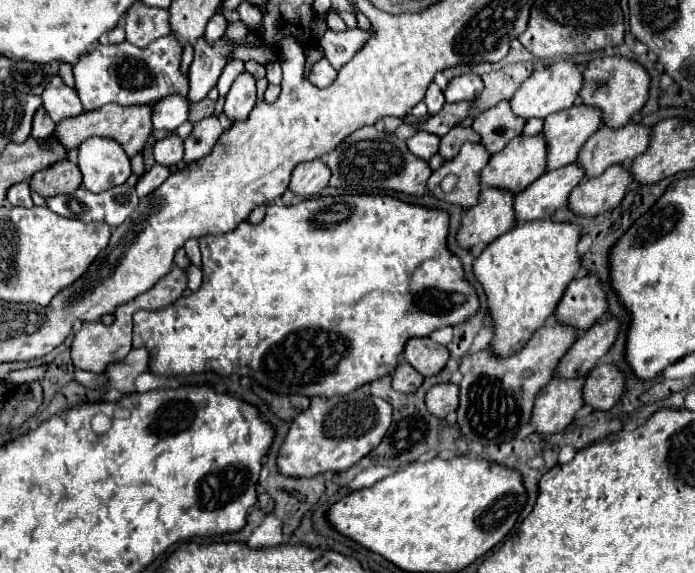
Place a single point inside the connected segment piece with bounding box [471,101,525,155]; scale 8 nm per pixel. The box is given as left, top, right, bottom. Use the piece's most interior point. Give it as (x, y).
(497, 126)

